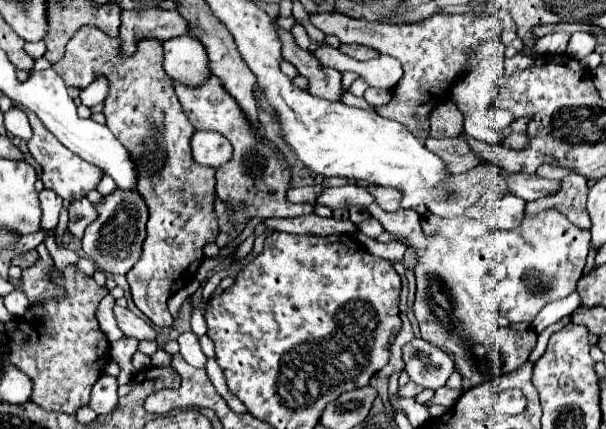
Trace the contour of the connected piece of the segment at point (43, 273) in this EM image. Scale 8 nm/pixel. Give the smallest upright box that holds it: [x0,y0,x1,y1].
[21,243,63,303]

